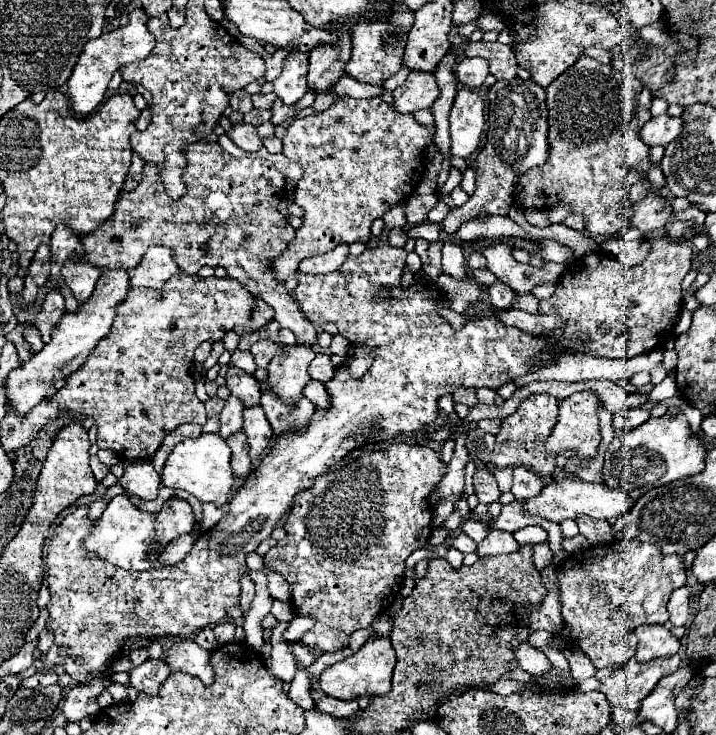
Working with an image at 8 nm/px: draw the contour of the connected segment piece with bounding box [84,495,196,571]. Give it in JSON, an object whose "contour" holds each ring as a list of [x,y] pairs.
{"contour":[[[118,495],[108,503],[106,511],[96,521],[92,533],[86,537],[84,545],[92,555],[98,555],[122,569],[142,571],[142,569],[150,569],[148,553],[154,547],[154,543],[160,543],[162,547],[166,547],[168,541],[172,541],[174,537],[178,537],[182,533],[192,531],[194,525],[196,525],[194,509],[184,499],[174,497],[170,503],[164,503],[162,513],[150,515],[150,513],[136,509],[126,495]]]}

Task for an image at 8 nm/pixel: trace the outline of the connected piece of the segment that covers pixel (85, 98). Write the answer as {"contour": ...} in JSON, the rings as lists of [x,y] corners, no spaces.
{"contour":[[[134,9],[130,13],[128,25],[124,25],[116,31],[110,31],[110,33],[102,33],[98,39],[90,39],[84,45],[84,49],[72,69],[72,75],[68,79],[68,97],[70,97],[70,107],[74,113],[78,113],[78,115],[92,113],[98,107],[98,103],[104,99],[114,71],[122,65],[142,61],[144,57],[148,57],[152,53],[154,37],[148,33],[146,21],[148,21],[146,13],[142,9]]]}

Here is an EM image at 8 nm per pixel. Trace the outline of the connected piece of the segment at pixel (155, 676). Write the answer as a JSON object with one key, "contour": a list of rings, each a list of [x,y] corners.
{"contour":[[[144,661],[140,667],[136,667],[130,673],[130,685],[136,691],[158,695],[160,687],[168,675],[170,675],[170,669],[166,669],[166,665],[162,665],[162,661]]]}

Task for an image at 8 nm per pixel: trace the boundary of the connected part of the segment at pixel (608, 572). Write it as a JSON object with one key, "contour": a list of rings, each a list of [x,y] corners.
{"contour":[[[638,539],[614,541],[602,547],[588,547],[576,555],[570,555],[562,565],[556,567],[558,577],[558,599],[562,605],[564,625],[570,629],[572,645],[590,657],[590,661],[602,669],[610,665],[618,665],[634,657],[636,641],[634,627],[642,623],[666,623],[668,611],[666,601],[678,585],[686,583],[686,571],[682,565],[682,557],[678,555],[662,555],[656,545],[640,543]]]}

